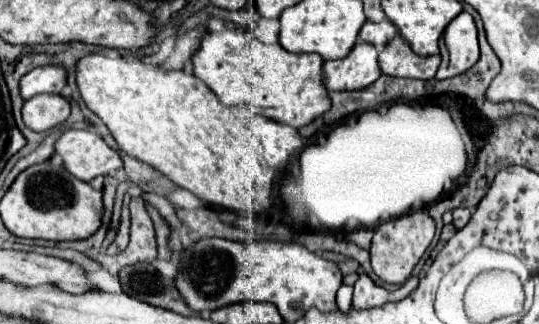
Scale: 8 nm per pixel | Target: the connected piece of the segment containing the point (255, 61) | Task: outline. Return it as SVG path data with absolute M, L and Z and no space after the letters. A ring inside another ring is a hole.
M221 30L221 32L207 32L201 38L201 48L193 54L195 76L203 80L223 104L239 106L247 104L257 108L261 116L293 126L303 128L311 124L315 118L325 114L331 108L331 100L327 88L323 84L323 58L319 54L291 54L279 44L263 44L259 42L253 32L249 30Z

